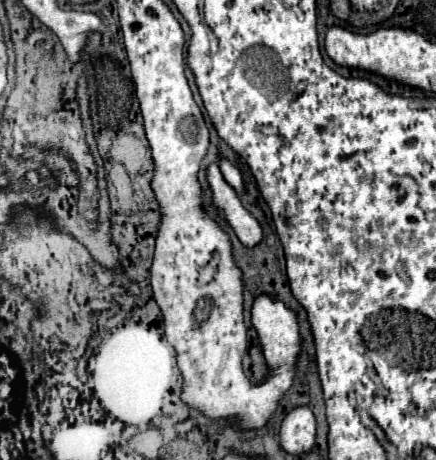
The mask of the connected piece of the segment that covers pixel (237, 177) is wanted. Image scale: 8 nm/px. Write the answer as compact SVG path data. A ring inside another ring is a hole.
M222 159L222 161L220 161L220 171L222 171L224 181L226 181L238 195L242 195L242 191L244 191L242 171L240 171L232 161L228 161L228 159Z

